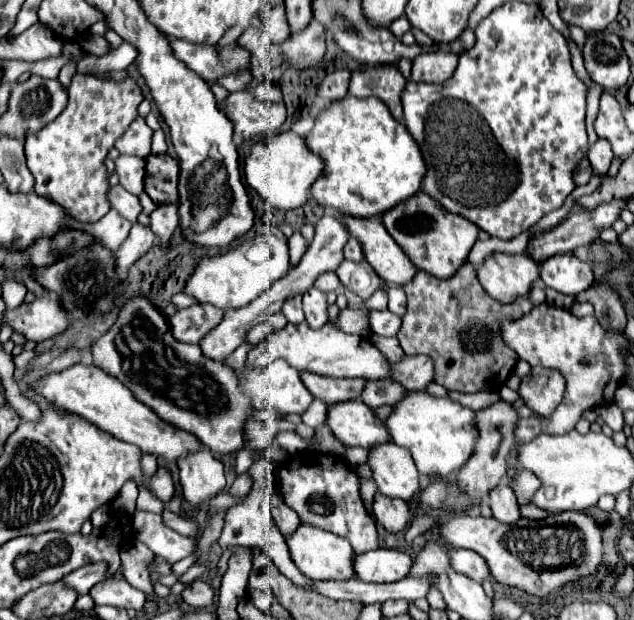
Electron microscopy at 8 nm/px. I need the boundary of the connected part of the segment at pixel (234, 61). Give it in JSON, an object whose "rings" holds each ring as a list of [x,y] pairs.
{"rings":[[[174,36],[166,38],[170,40],[174,56],[198,76],[204,76],[206,82],[216,82],[222,76],[250,70],[250,54],[238,44],[218,48],[210,44],[192,44]]]}

